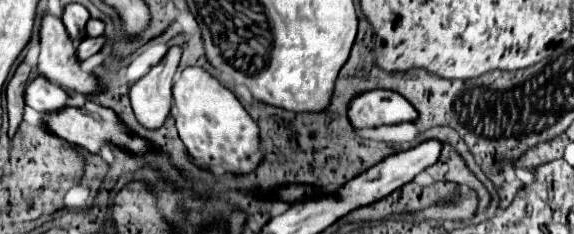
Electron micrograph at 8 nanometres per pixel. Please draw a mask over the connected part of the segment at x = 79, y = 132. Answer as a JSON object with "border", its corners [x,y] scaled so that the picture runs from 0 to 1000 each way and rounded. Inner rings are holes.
{"border":[[[148,436],[148,453],[141,462],[127,462],[127,453],[117,453],[110,470],[99,470],[99,479],[89,479],[82,487],[78,504],[78,547],[82,564],[89,564],[92,581],[103,581],[110,598],[117,598],[120,615],[131,615],[131,624],[141,624],[148,641],[155,641],[159,658],[169,658],[172,632],[183,615],[183,607],[197,607],[197,615],[207,615],[207,624],[218,624],[225,650],[232,658],[249,658],[256,641],[256,607],[228,564],[218,556],[218,538],[211,530],[211,513],[204,504],[204,487],[193,470],[193,462],[179,462],[166,436]]]}

